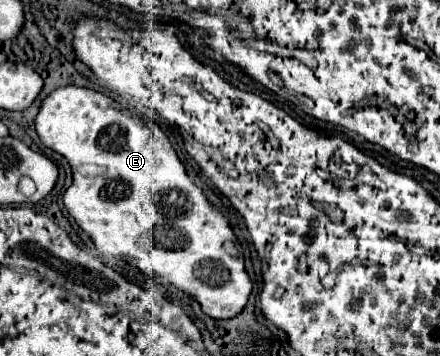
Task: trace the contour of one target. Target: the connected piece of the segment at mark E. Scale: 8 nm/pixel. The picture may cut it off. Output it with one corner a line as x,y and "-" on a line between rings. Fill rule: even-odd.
70,84
56,88
44,98
34,124
42,144
70,162
72,184
64,192
64,206
102,254
126,258
130,266
146,276
158,274
180,292
192,296
210,318
224,320
242,312
252,292
242,246
228,220
212,208
202,190
186,176
170,140
155,121
126,116
110,96

